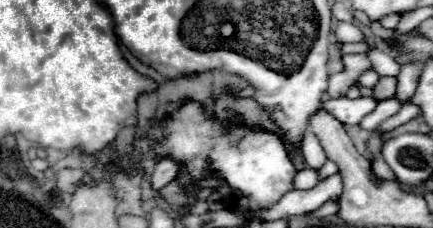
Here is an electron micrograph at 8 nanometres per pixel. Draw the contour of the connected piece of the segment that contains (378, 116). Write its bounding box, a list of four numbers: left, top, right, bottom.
[361,99,403,131]

